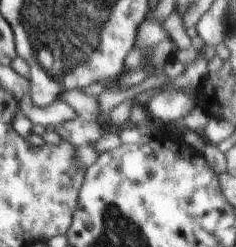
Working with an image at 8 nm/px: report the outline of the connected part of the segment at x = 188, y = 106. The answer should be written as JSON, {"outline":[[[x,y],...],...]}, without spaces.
{"outline":[[[165,89],[155,97],[151,97],[144,109],[149,113],[149,118],[159,119],[167,124],[172,121],[181,121],[195,105],[191,95]]]}

